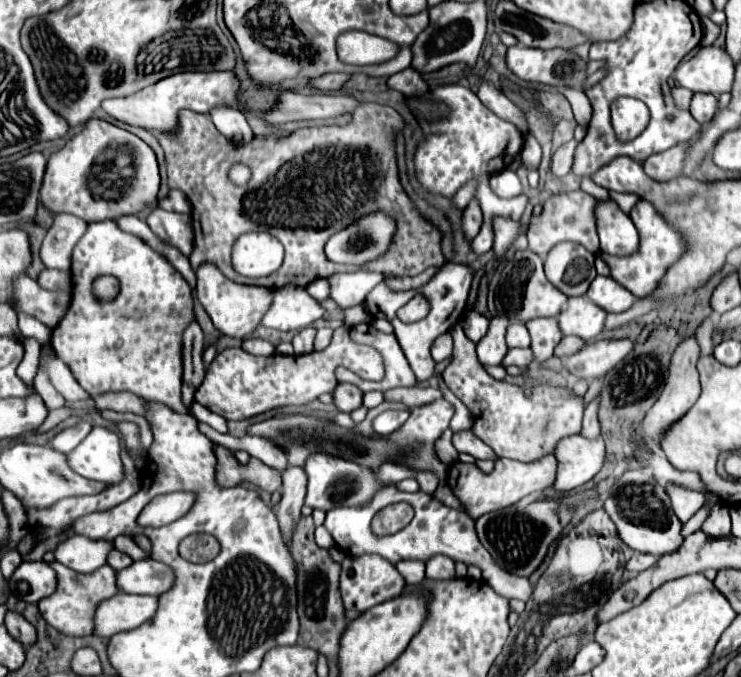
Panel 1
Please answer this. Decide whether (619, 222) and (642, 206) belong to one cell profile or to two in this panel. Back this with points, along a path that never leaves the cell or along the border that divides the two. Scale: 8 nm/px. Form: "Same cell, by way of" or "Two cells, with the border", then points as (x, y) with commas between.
Two cells, with the border (600, 250), (614, 256), (634, 254), (639, 246), (640, 239), (639, 232), (629, 215)

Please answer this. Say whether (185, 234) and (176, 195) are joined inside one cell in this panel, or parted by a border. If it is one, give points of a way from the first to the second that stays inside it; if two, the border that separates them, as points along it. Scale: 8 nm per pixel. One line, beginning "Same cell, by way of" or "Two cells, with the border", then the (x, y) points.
Two cells, with the border (158, 208), (177, 213), (192, 214)

